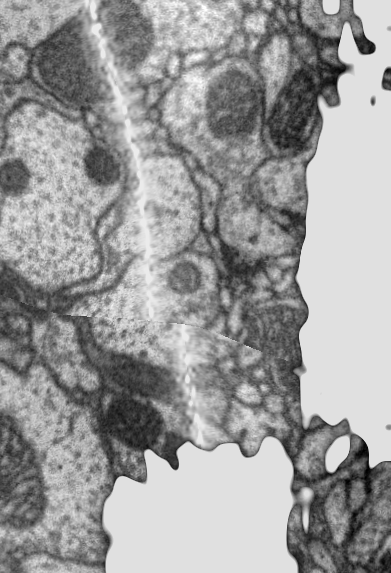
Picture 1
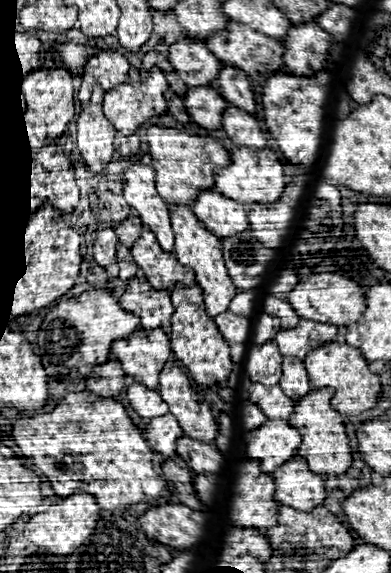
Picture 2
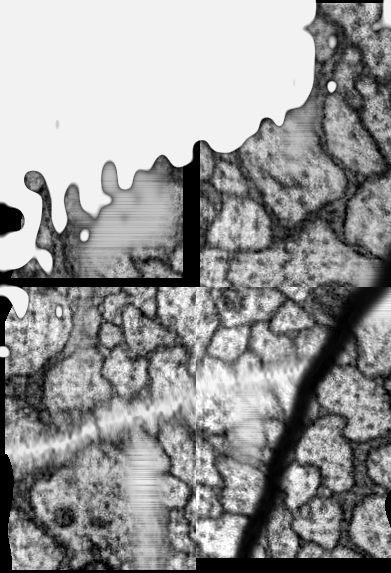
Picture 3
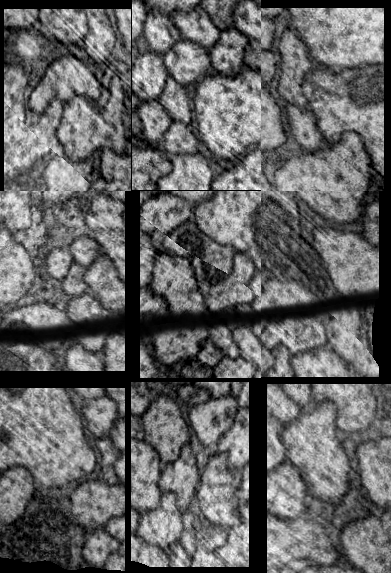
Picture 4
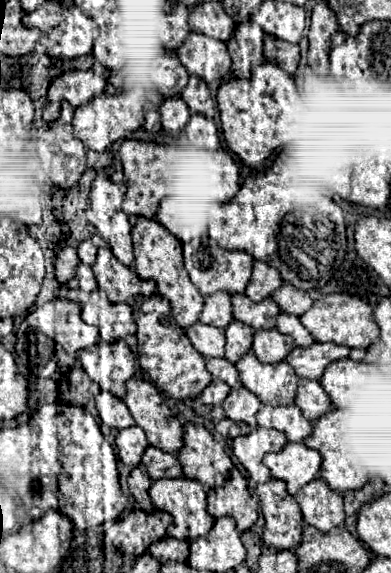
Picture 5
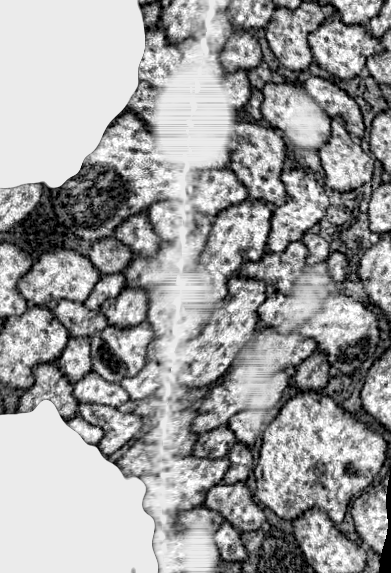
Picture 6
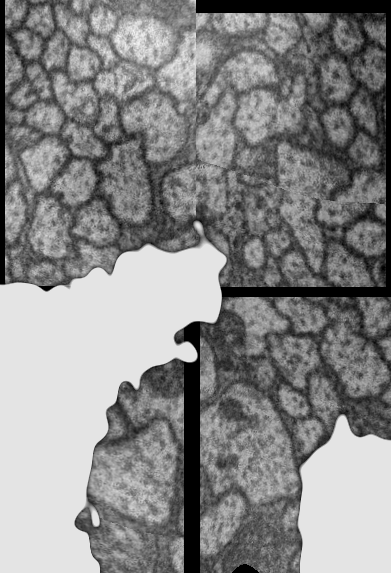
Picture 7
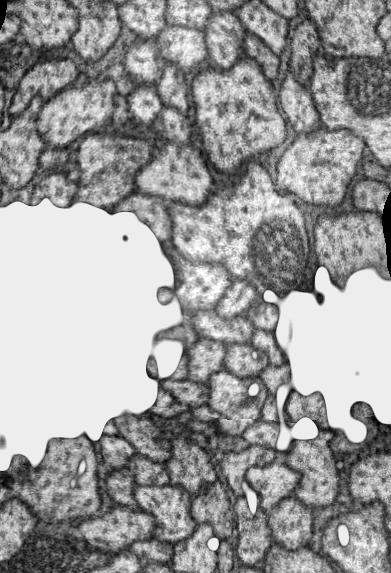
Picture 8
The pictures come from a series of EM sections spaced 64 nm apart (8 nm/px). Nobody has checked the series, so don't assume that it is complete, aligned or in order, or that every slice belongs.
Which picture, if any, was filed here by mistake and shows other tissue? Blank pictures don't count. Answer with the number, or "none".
1

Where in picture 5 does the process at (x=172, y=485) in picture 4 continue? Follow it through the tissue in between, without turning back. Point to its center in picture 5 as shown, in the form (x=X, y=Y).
(x=234, y=500)

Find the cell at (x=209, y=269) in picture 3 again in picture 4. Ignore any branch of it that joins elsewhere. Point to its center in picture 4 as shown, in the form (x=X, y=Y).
(x=162, y=215)

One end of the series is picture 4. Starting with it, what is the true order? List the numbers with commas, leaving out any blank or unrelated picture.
4, 7, 2, 5, 8, 6, 3

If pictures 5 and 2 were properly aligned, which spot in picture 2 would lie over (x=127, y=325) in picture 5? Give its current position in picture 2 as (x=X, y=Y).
(x=163, y=307)

